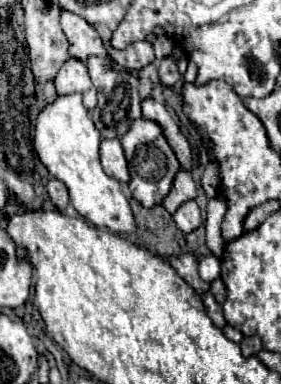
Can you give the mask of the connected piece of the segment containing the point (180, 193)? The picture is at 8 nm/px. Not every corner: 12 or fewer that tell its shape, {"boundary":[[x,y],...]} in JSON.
{"boundary":[[180,170],[164,208],[174,214],[182,202],[196,198],[190,172]]}

